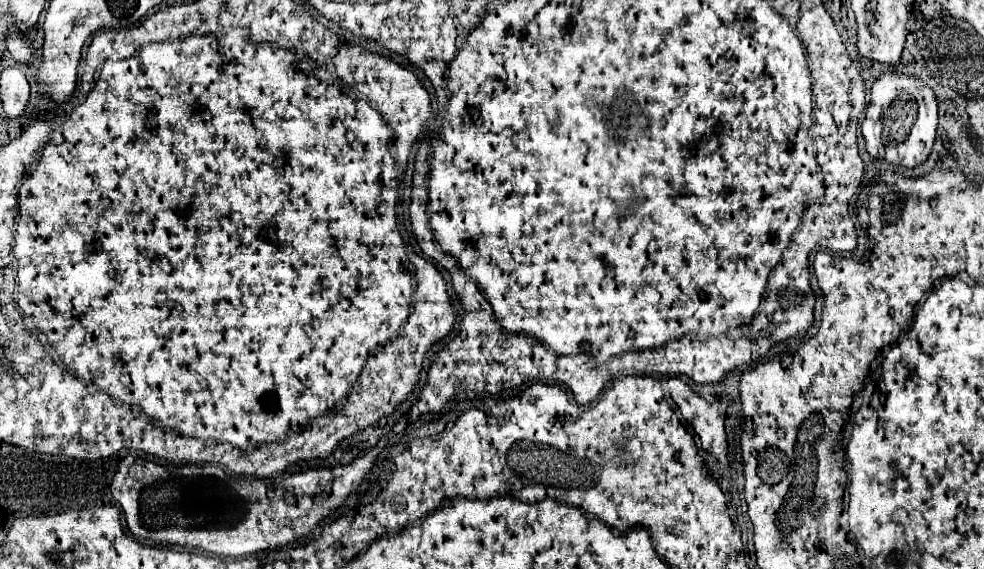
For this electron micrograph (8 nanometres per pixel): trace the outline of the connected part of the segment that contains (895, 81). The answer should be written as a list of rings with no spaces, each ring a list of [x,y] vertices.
[[[882,74],[870,92],[870,104],[862,124],[866,152],[872,160],[884,160],[892,166],[914,168],[922,164],[936,138],[938,102],[930,88],[906,74]]]

